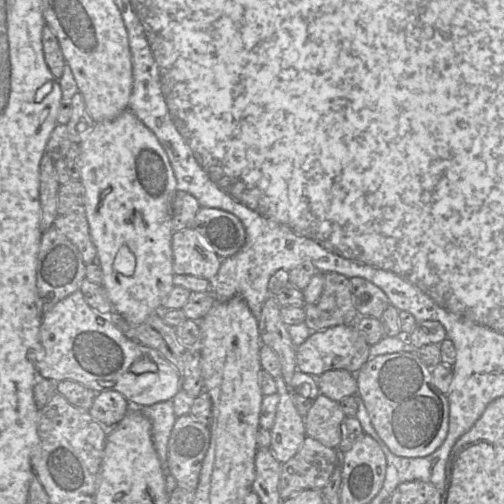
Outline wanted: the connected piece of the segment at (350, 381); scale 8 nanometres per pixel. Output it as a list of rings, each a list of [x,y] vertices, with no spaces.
[[[329,370],[315,378],[321,394],[333,401],[357,395],[356,374],[347,370]]]

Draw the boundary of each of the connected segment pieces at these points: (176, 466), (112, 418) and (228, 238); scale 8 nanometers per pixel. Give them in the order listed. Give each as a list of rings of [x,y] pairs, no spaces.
[[[187,414],[178,417],[169,439],[167,468],[177,486],[195,492],[210,447],[210,428]]]
[[[104,390],[96,394],[88,412],[104,427],[111,428],[123,419],[130,408],[130,403],[122,394]]]
[[[200,206],[192,228],[221,259],[236,254],[245,243],[242,222],[235,215],[220,209]]]

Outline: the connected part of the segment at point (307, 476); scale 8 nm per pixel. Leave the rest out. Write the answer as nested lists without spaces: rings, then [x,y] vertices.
[[[307,436],[296,455],[281,466],[281,501],[302,491],[321,491],[329,482],[336,465],[338,451]]]

